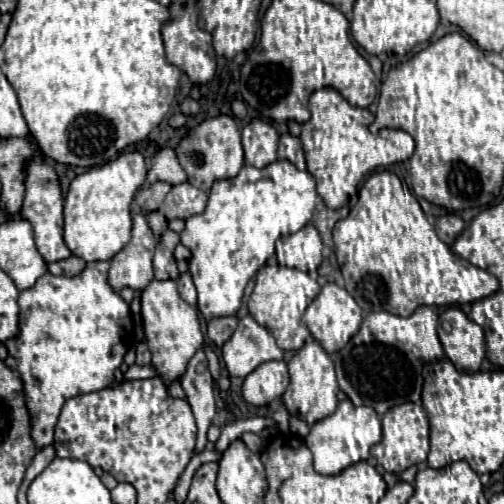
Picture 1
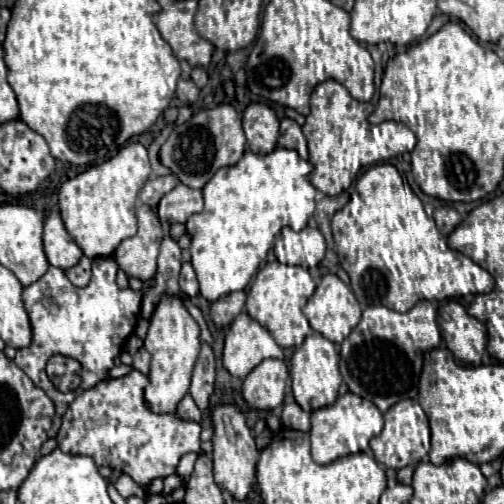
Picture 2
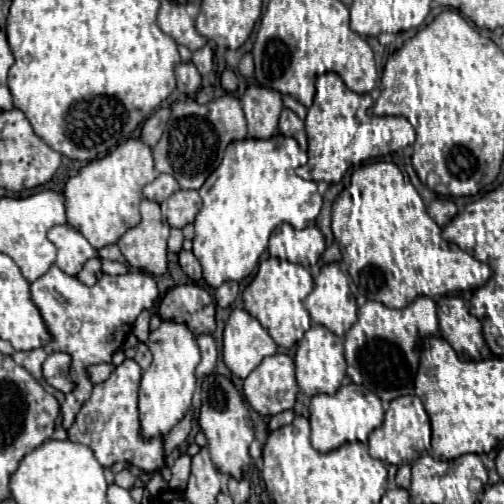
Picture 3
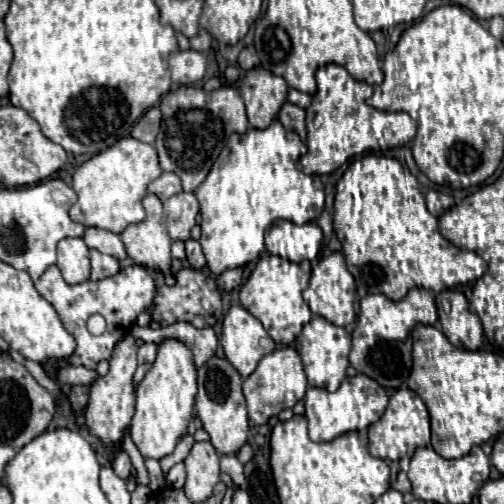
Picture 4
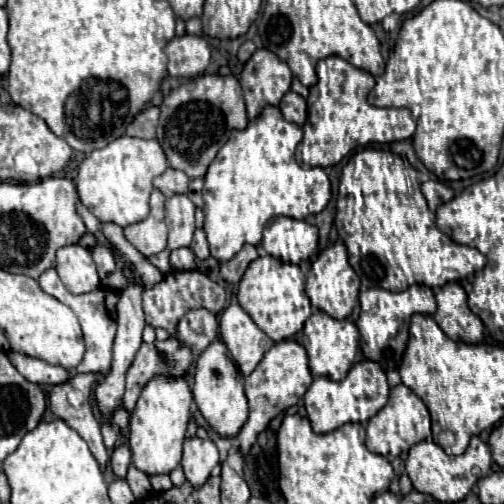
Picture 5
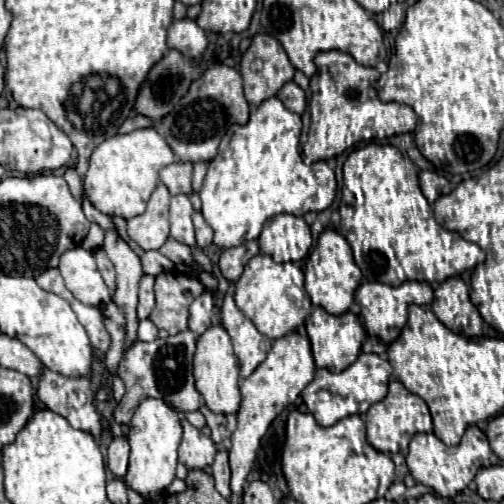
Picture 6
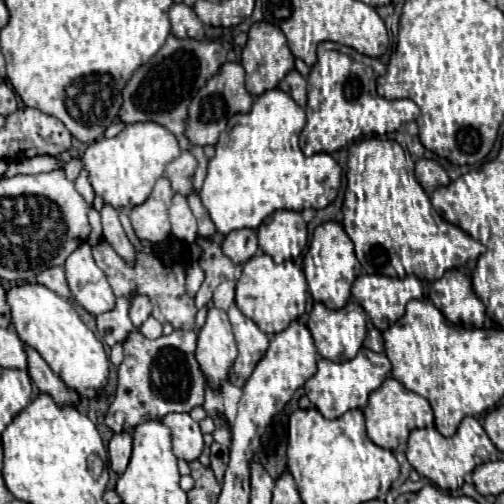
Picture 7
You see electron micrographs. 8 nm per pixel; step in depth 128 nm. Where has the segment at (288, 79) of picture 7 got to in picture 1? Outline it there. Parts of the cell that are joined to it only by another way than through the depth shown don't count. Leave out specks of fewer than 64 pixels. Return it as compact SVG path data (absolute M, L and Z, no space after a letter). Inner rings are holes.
M282 134L280 142L278 142L278 156L284 156L284 160L292 160L292 164L296 164L296 168L306 170L306 160L304 160L304 150L302 150L300 138L296 138L292 134Z

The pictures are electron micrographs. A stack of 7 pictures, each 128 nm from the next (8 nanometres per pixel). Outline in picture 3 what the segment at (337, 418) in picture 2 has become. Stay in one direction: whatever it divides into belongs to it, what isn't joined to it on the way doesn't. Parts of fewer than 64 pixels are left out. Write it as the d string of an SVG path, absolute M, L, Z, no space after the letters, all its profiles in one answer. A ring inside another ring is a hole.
M346 384L340 386L336 394L328 396L328 394L318 394L312 396L310 408L308 408L310 416L310 426L312 426L312 446L318 452L330 452L346 442L366 442L368 434L378 428L384 420L384 408L382 408L382 400L368 388L360 386L360 384Z

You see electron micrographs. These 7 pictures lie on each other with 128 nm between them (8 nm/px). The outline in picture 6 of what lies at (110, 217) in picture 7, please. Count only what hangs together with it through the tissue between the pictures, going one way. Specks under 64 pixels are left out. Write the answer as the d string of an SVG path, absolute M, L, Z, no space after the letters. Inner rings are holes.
M106 230L104 246L102 246L112 260L116 268L116 292L114 302L124 310L126 314L126 346L130 346L136 340L136 300L138 300L138 282L142 278L142 264L140 256L116 234L116 230Z

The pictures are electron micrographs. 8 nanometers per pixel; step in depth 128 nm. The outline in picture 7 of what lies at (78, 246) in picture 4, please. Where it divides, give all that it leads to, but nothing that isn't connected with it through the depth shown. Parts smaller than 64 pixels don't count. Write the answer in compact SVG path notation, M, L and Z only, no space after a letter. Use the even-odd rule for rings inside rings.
M82 244L76 252L72 252L64 268L70 292L86 312L98 316L114 310L116 296L104 272L96 266L88 244Z

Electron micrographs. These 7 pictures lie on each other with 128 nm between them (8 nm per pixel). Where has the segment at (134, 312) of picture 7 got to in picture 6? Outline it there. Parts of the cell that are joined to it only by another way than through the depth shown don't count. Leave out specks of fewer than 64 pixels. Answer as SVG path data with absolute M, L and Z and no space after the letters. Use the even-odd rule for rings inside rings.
M142 276L138 290L138 320L146 320L154 308L154 276Z

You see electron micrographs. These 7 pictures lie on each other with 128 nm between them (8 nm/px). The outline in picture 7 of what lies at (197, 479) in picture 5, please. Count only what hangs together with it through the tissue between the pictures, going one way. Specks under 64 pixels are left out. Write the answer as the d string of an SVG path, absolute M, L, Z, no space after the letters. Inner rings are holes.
M168 414L160 418L172 432L172 450L176 458L184 458L186 462L196 460L202 454L202 432L198 422L190 418L190 414Z

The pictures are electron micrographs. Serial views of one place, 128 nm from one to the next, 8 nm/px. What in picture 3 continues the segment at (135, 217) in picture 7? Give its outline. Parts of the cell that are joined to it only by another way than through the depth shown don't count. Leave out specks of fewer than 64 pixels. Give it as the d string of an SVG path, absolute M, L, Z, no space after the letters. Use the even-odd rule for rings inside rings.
M142 200L140 214L140 224L130 228L118 240L118 248L134 270L144 270L148 274L162 276L168 272L166 240L170 234L170 226L162 218L158 202Z

